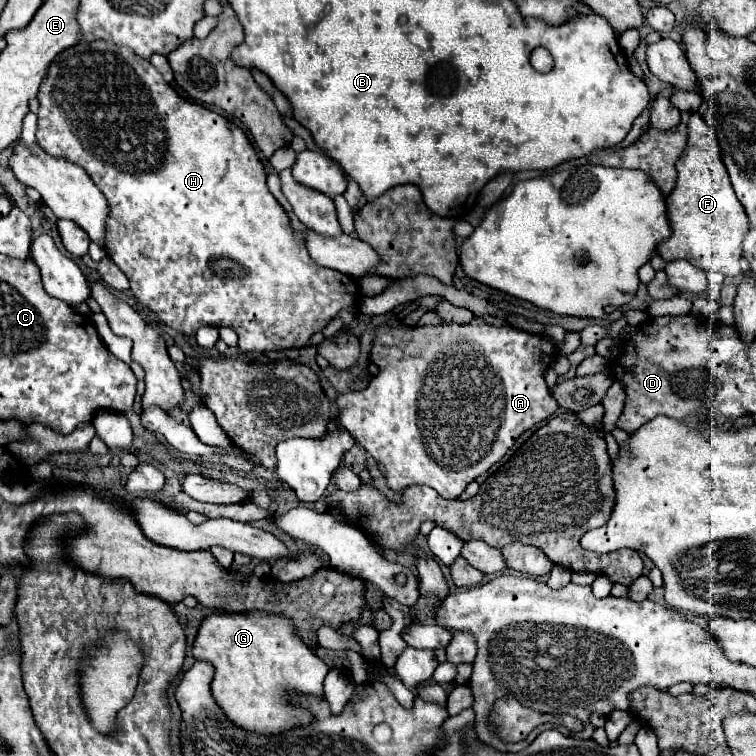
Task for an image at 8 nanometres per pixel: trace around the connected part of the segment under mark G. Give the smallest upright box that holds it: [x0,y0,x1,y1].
[192,613,328,733]

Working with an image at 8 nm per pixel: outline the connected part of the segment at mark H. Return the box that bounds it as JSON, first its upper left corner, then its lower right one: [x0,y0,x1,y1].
[36,39,358,351]

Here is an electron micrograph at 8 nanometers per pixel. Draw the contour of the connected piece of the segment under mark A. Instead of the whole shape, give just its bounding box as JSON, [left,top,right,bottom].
[336,317,558,499]

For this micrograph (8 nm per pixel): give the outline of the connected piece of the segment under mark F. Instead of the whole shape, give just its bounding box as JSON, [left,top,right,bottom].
[658,113,748,277]

